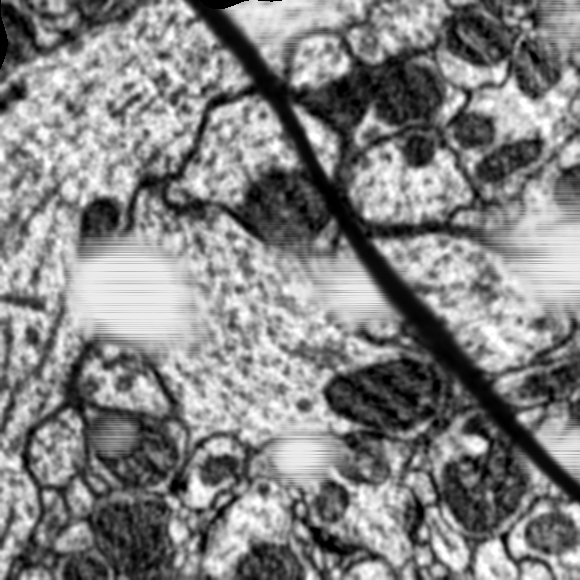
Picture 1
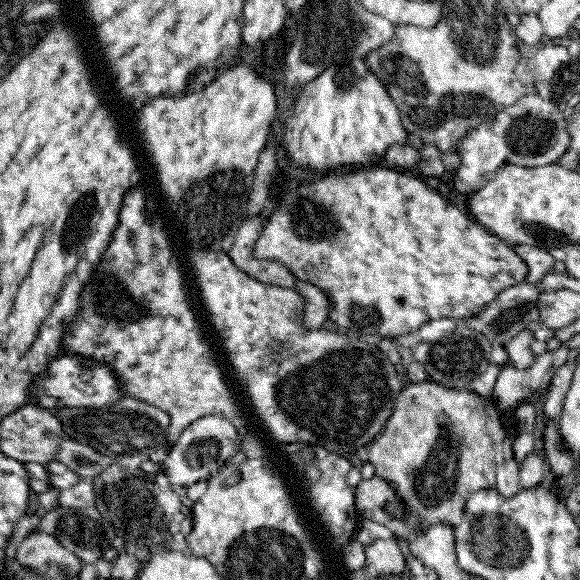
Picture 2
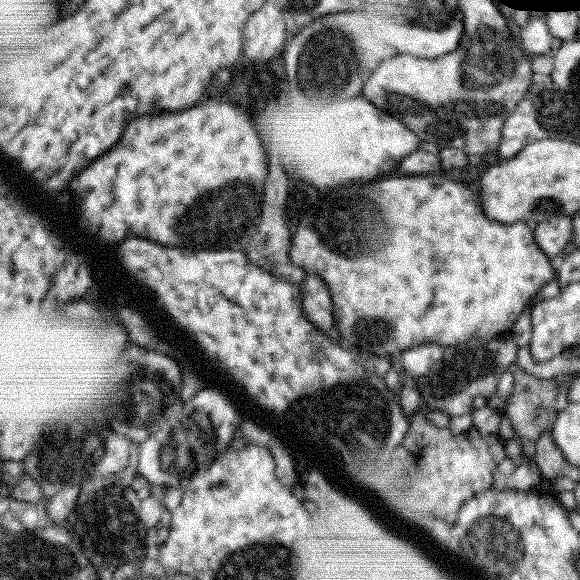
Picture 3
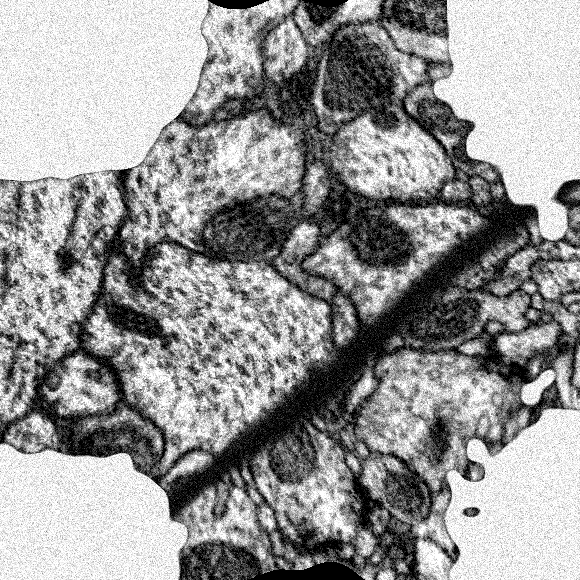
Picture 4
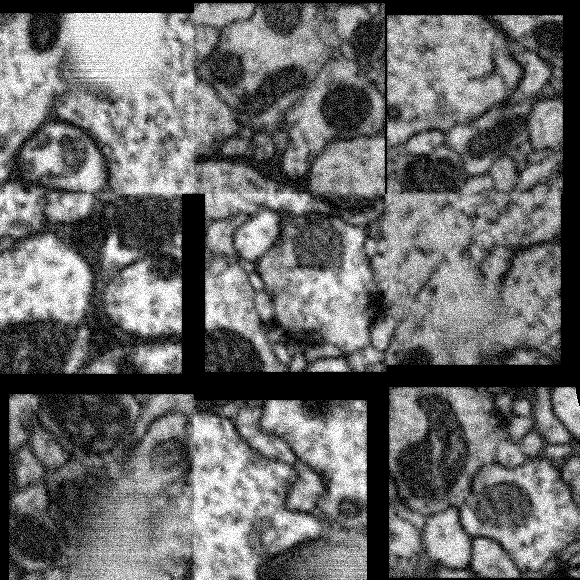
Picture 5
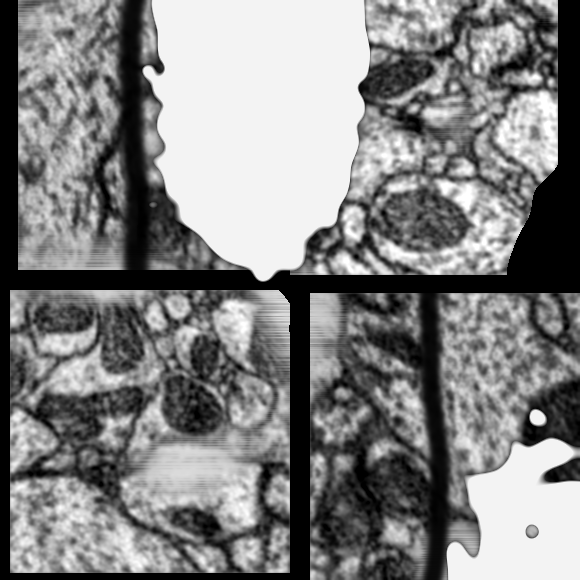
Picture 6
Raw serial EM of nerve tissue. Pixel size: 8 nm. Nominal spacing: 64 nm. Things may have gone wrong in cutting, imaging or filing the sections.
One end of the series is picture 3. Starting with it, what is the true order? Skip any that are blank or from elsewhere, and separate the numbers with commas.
3, 6, 4, 2, 5, 1

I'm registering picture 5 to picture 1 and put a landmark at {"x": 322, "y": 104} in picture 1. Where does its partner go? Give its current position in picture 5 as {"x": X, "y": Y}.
{"x": 76, "y": 233}

